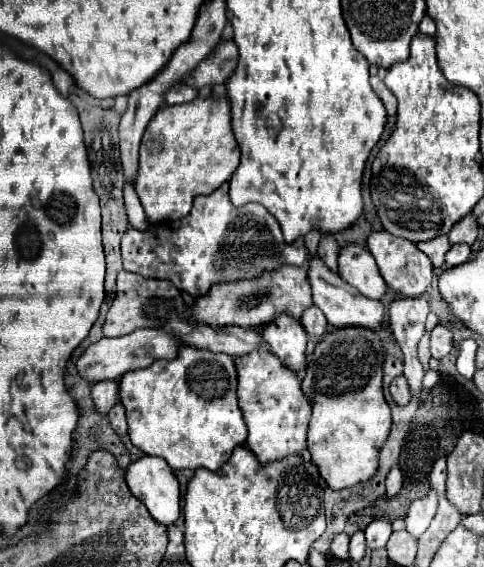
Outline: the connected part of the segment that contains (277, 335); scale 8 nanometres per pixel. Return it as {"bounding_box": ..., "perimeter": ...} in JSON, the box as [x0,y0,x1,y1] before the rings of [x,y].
{"bounding_box":[263,316,307,374],"perimeter":[[[279,316],[273,326],[263,330],[263,338],[269,344],[269,350],[291,372],[297,374],[307,368],[307,334],[301,322],[295,322],[291,316]]]}

